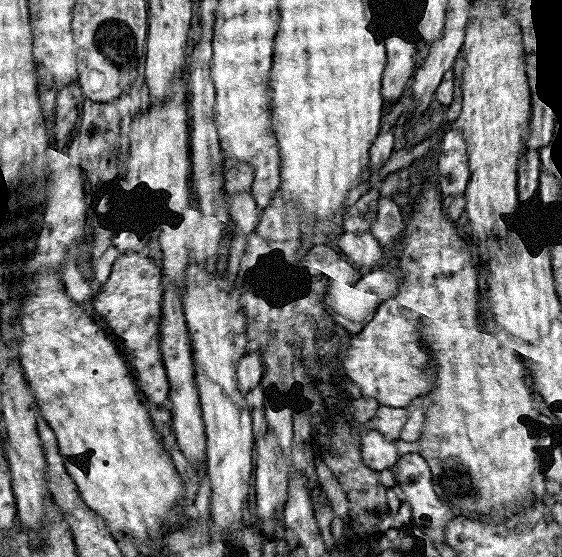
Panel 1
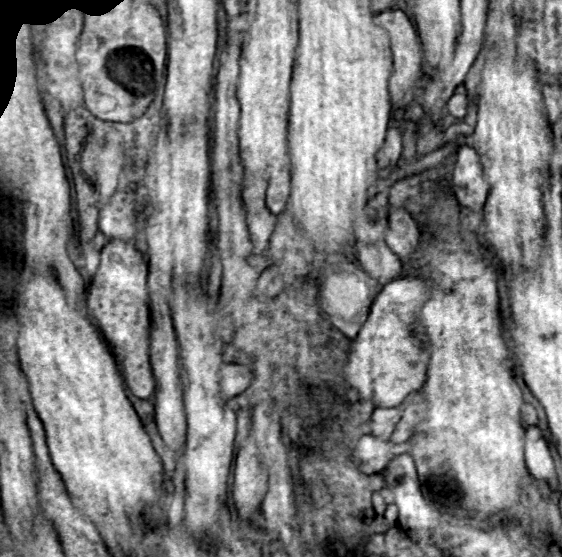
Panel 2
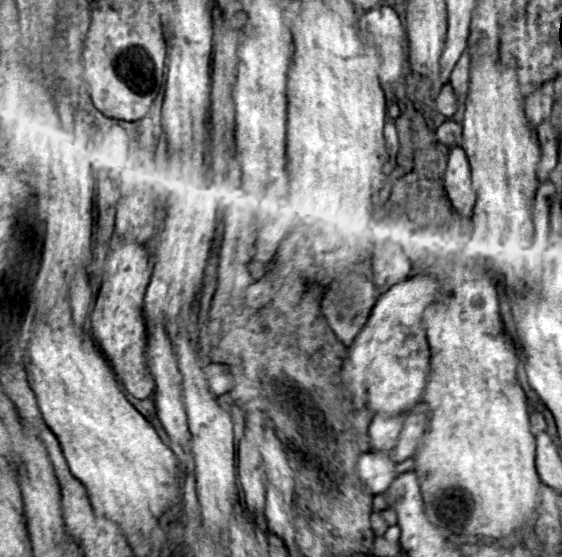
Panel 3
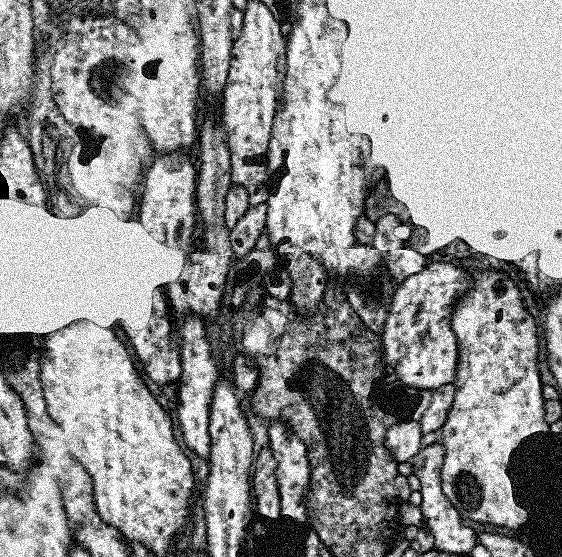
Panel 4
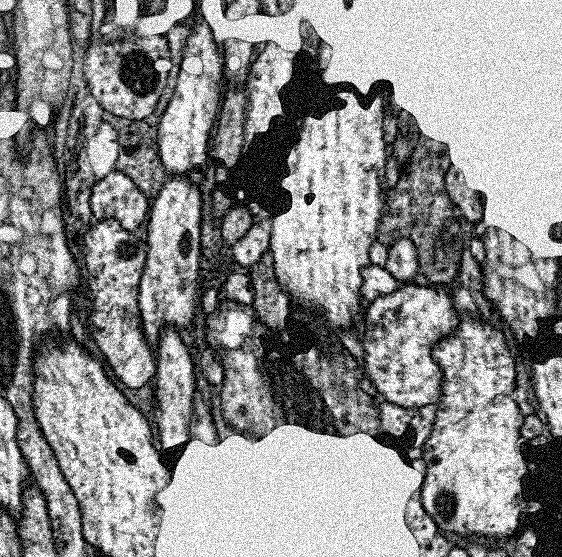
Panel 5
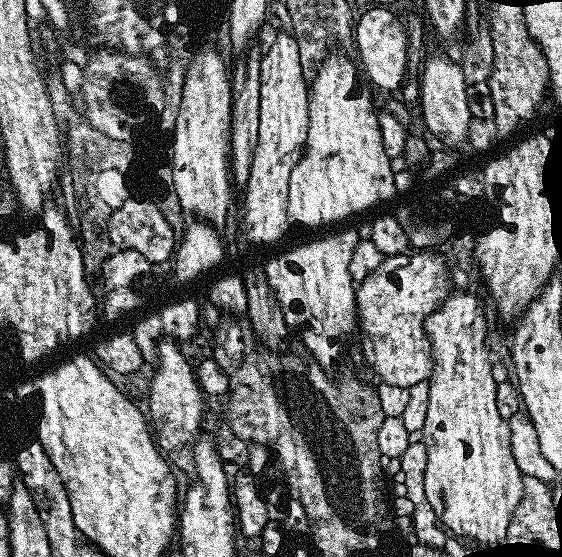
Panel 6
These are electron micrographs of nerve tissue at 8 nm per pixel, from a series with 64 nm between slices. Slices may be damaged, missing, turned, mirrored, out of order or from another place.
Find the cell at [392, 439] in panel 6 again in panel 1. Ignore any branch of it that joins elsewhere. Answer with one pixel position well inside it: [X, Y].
[377, 454]

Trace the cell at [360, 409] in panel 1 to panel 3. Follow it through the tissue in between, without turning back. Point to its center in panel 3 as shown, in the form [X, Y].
[360, 421]

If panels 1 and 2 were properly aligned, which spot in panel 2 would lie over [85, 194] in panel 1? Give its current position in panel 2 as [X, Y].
[67, 179]

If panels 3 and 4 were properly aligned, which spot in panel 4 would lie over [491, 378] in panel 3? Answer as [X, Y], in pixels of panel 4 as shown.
[512, 365]

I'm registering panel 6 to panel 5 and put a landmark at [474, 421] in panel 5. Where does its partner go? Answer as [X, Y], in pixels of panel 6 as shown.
[457, 397]

